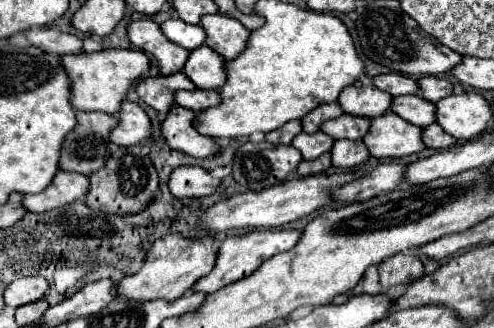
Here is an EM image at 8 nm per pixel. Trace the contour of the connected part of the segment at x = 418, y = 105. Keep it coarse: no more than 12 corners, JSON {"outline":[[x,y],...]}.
{"outline":[[419,95],[393,97],[391,111],[417,127],[435,121]]}

